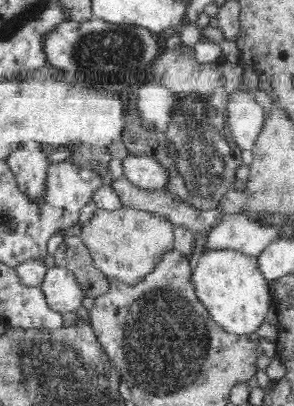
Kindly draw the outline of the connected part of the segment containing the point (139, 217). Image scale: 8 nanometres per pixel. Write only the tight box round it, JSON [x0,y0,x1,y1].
[79,206,174,285]

